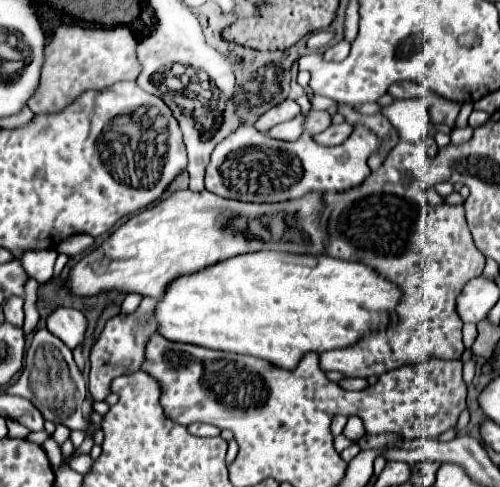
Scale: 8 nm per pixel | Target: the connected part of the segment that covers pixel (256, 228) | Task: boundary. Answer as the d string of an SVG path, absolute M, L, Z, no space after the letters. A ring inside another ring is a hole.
M178 190L126 220L98 248L70 268L64 284L74 296L82 298L112 290L120 294L136 292L144 298L160 298L174 278L192 274L238 254L258 250L322 254L326 242L324 204L320 200L320 192L314 192L292 202L248 204L220 198L208 190ZM236 216L248 220L246 232L232 228L232 218Z

